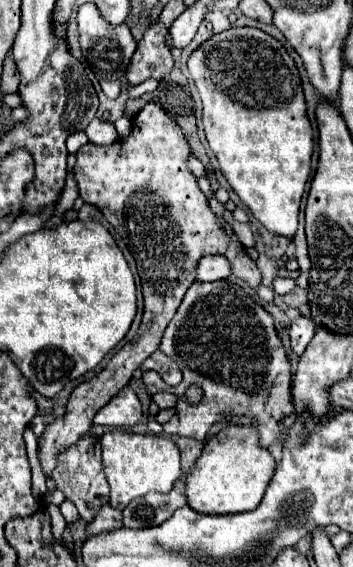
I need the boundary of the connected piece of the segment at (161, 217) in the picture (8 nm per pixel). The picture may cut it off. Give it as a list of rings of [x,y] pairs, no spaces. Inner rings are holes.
[[[146,104],[138,114],[136,120],[132,120],[132,134],[128,140],[124,142],[114,142],[108,146],[96,146],[96,144],[86,144],[76,152],[76,164],[74,164],[74,178],[80,190],[80,196],[84,198],[84,202],[96,206],[102,216],[116,228],[118,236],[124,240],[124,244],[128,246],[128,250],[132,252],[136,266],[138,266],[138,274],[142,278],[142,294],[144,294],[144,314],[142,314],[142,324],[140,330],[134,338],[134,342],[128,342],[122,350],[118,350],[110,364],[96,374],[92,380],[82,382],[80,386],[76,386],[70,394],[70,402],[66,406],[66,414],[62,418],[56,418],[56,422],[52,422],[44,434],[38,438],[38,460],[40,466],[46,474],[47,491],[56,490],[56,484],[50,477],[54,472],[56,464],[58,464],[58,456],[62,452],[66,452],[66,448],[70,448],[72,444],[76,444],[92,426],[92,420],[96,416],[96,412],[108,404],[108,400],[112,396],[116,396],[132,378],[132,372],[136,368],[140,368],[140,364],[152,356],[158,350],[160,338],[164,328],[168,326],[168,322],[172,320],[176,308],[180,306],[180,300],[184,296],[184,292],[188,290],[188,286],[194,282],[194,266],[198,264],[198,260],[206,254],[222,254],[228,256],[228,262],[232,266],[232,274],[242,278],[252,290],[258,290],[262,286],[262,276],[260,270],[256,266],[256,262],[244,252],[244,246],[240,244],[240,240],[236,238],[236,234],[230,230],[224,230],[224,220],[218,218],[206,202],[206,196],[202,194],[202,190],[198,188],[196,178],[192,176],[192,172],[186,166],[186,158],[190,156],[190,148],[188,142],[180,130],[180,126],[170,120],[166,116],[166,112],[158,106],[158,104]]]

